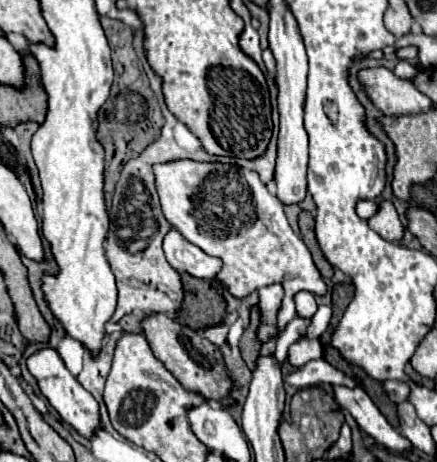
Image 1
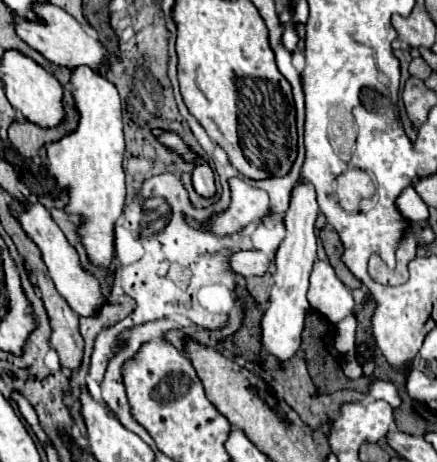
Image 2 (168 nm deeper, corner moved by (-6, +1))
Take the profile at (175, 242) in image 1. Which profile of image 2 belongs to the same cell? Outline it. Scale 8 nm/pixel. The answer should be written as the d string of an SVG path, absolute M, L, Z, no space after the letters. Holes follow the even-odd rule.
M238 251L230 257L232 271L242 275L242 277L264 275L268 271L270 261L272 259L266 253L260 253L260 251Z

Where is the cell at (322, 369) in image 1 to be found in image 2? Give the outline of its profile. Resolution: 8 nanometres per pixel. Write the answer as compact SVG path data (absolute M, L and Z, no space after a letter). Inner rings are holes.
M374 381L372 385L370 385L370 391L368 391L374 399L382 399L382 401L386 401L390 407L400 407L400 395L398 395L398 389L392 385L392 383L388 383L388 381Z

